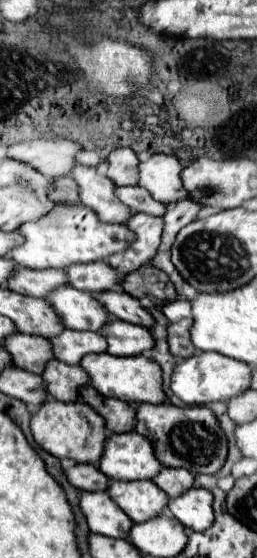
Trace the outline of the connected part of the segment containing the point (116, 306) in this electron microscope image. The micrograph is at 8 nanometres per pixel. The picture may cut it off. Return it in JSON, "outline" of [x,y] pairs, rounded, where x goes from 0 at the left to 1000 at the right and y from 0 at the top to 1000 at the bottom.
{"outline":[[[444,520],[444,523],[389,523],[389,527],[374,527],[374,534],[405,545],[405,552],[436,566],[451,566],[482,577],[537,581],[560,588],[591,588],[607,581],[599,566],[568,552],[553,552],[545,541],[529,534],[514,534],[506,527]]]}

